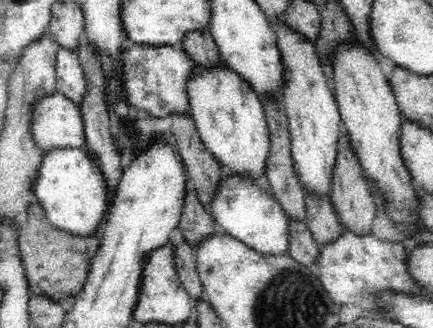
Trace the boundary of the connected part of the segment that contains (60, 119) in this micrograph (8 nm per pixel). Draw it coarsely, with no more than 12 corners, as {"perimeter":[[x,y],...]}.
{"perimeter":[[60,92],[33,106],[44,152],[84,147],[80,106]]}

